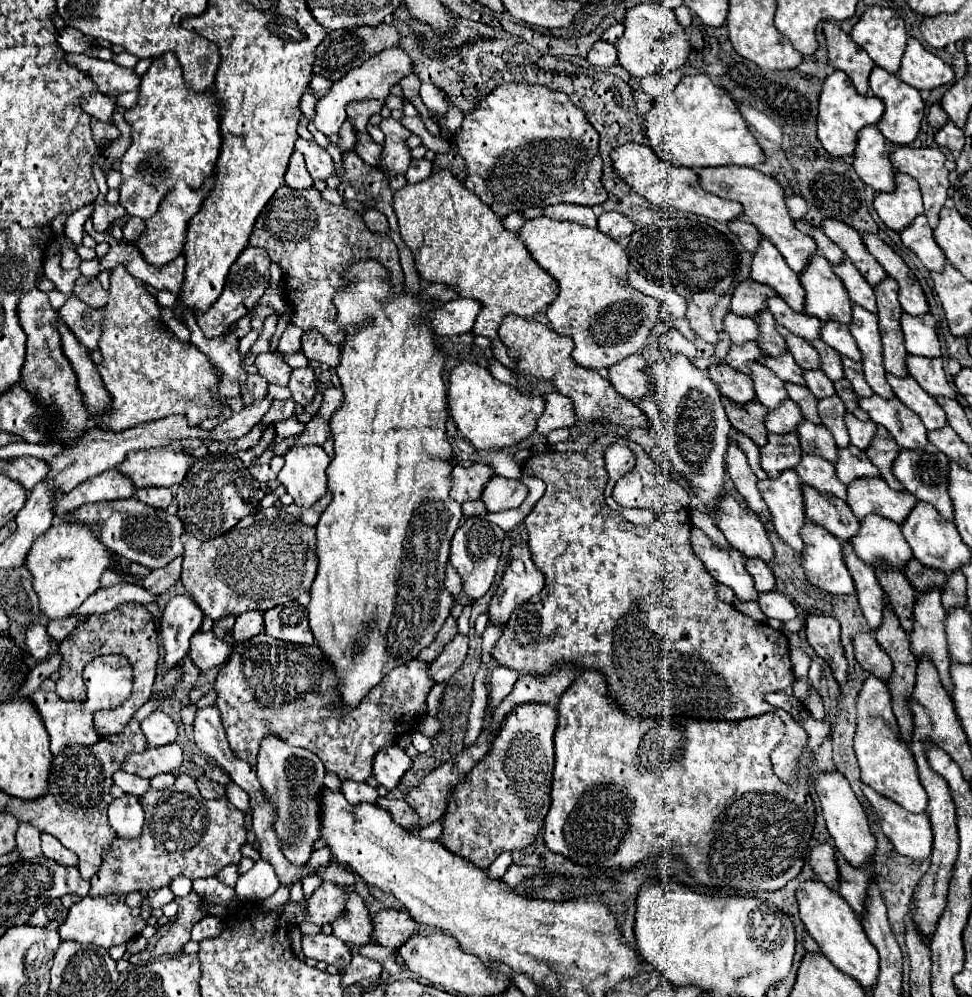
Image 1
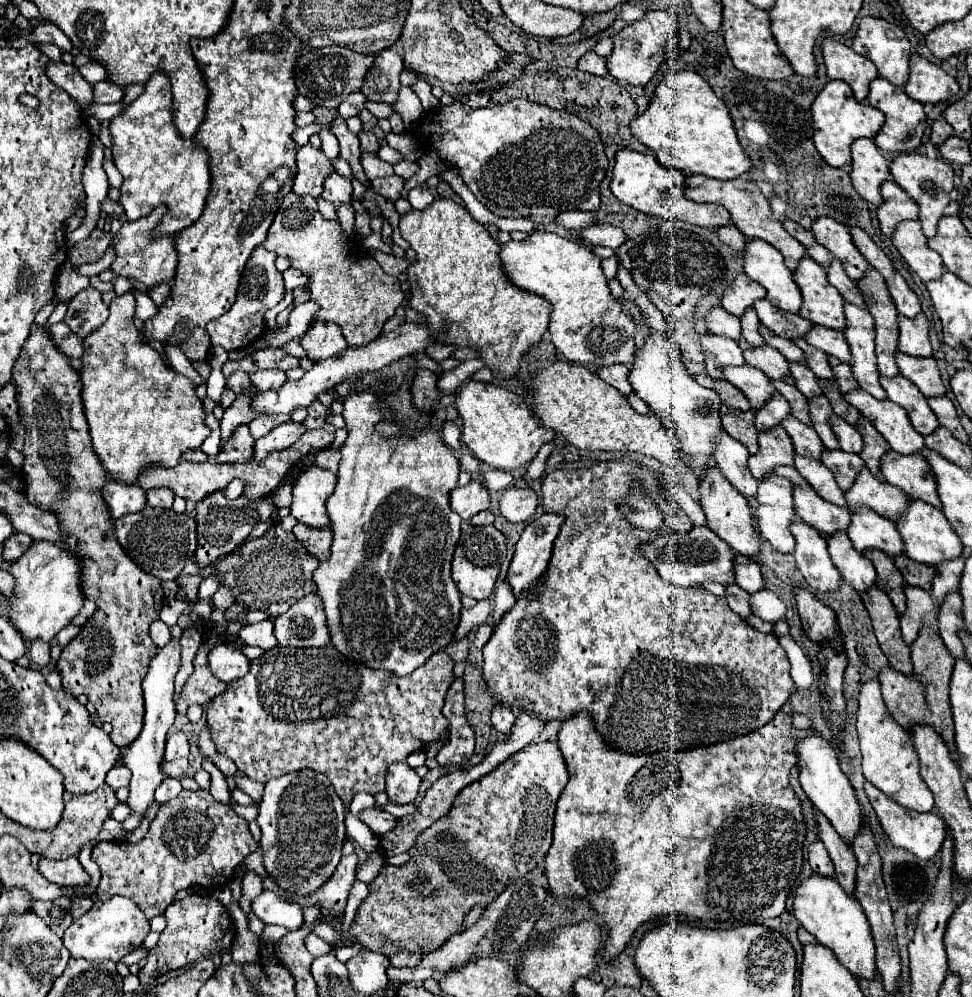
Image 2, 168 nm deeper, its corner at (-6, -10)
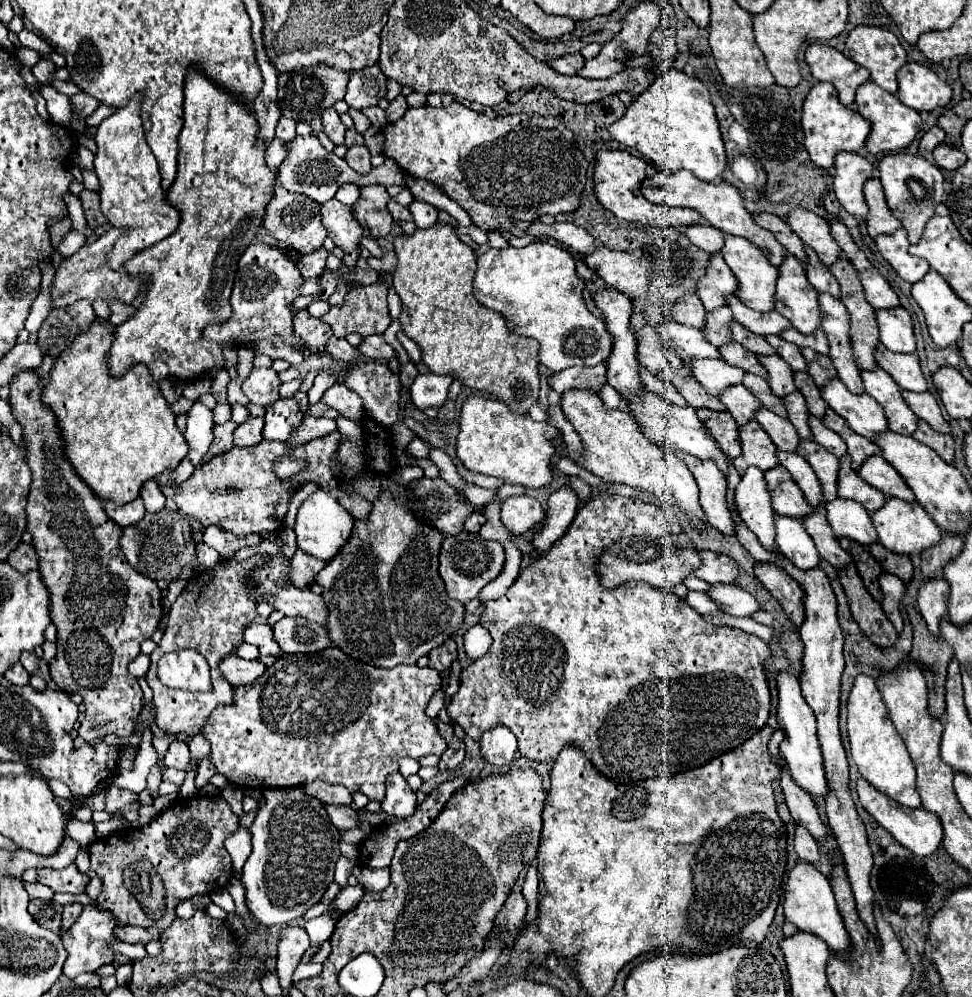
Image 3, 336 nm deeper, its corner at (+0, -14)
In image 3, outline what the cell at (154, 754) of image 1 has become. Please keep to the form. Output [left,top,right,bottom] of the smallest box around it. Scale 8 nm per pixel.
[162,768,186,786]

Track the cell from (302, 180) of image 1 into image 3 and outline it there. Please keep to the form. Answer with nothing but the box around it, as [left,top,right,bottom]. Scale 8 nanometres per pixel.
[277,135,405,203]

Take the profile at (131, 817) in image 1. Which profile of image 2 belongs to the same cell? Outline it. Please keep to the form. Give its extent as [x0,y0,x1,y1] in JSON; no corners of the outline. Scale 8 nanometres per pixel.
[123,639,181,833]

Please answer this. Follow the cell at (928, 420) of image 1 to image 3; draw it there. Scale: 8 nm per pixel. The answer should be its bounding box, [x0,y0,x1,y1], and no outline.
[861,367,917,435]

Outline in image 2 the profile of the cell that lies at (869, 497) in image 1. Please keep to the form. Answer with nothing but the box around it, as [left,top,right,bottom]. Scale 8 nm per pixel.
[845,467,909,521]

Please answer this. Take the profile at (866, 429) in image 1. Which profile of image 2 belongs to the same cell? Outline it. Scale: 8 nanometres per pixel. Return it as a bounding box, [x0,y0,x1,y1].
[831,415,863,453]

